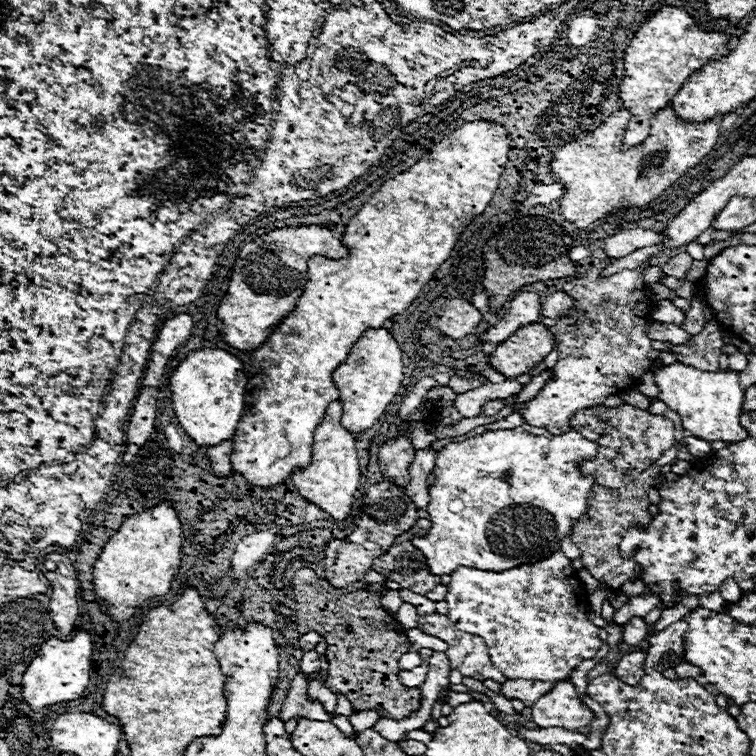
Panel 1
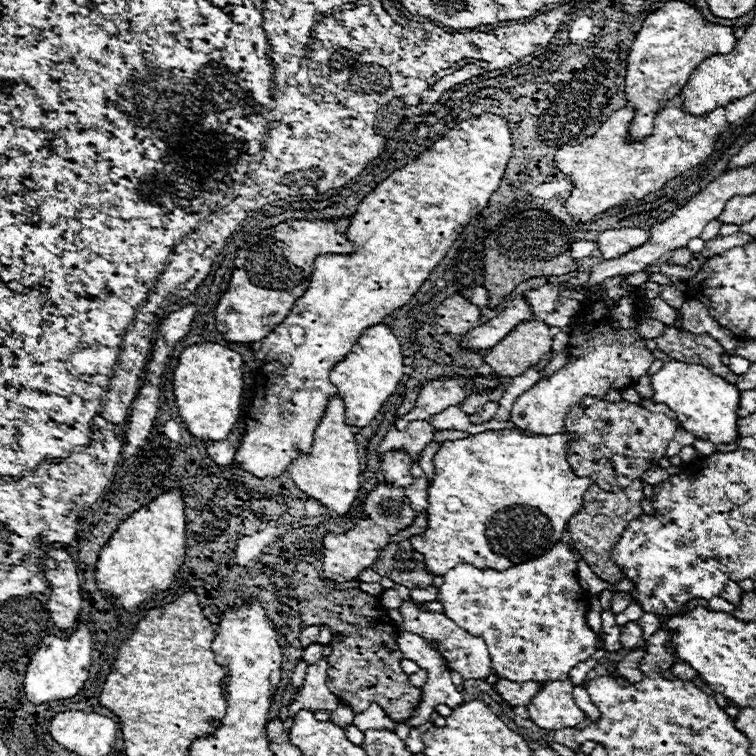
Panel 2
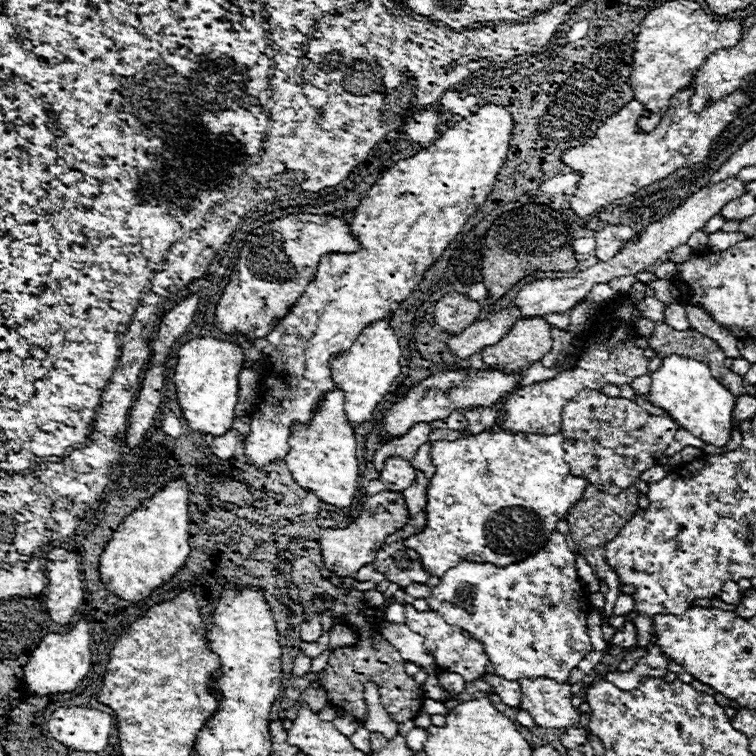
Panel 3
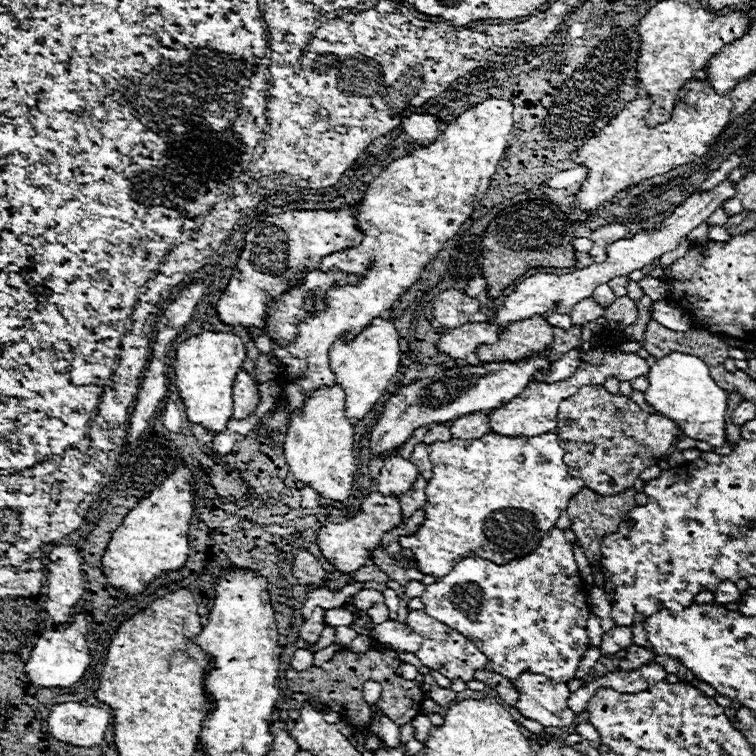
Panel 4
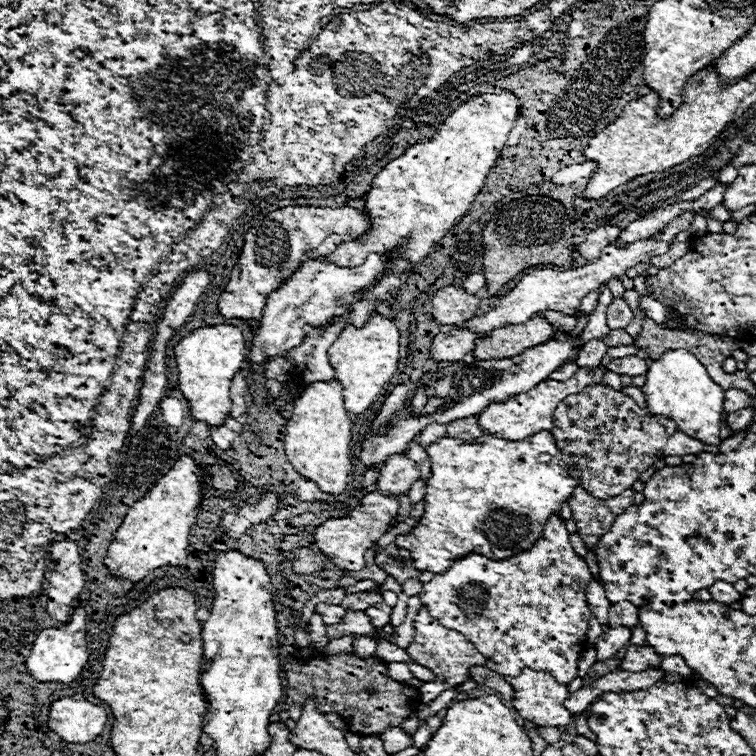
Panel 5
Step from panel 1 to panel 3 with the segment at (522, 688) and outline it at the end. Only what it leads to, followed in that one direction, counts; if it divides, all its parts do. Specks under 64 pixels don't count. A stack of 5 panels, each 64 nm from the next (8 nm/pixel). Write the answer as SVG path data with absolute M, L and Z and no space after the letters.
M484 674L484 676L482 676L482 680L484 680L484 682L488 682L492 688L496 688L496 694L502 698L502 702L504 702L504 704L518 708L520 698L522 698L522 688L520 688L520 684L518 684L518 682L502 680L500 676L490 676L490 674Z

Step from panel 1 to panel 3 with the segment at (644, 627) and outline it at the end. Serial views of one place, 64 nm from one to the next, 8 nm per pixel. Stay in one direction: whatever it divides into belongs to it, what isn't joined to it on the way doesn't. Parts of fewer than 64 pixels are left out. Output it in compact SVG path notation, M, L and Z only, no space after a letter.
M626 622L616 634L614 634L614 638L612 638L612 644L614 646L620 646L620 648L632 648L632 646L636 646L636 628L634 628L634 624L632 622Z

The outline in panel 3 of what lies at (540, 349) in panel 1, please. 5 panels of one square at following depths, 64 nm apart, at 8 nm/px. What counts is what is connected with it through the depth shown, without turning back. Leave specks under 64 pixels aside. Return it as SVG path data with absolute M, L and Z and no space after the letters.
M524 318L494 346L482 348L482 362L500 372L522 372L552 348L552 326L538 318Z

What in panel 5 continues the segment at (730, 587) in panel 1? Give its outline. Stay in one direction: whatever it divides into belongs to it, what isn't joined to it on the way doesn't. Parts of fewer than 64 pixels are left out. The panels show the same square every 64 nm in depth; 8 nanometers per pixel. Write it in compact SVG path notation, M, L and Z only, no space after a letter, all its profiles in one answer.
M724 580L714 582L714 586L710 586L708 590L712 594L712 600L720 602L720 604L732 604L732 602L738 602L742 598L740 592L736 592L736 588L730 582L724 582Z

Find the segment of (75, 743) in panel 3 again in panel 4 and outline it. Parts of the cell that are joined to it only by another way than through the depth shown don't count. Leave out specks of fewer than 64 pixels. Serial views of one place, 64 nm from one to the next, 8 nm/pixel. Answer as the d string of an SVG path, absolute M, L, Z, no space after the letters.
M66 702L66 704L56 704L50 710L48 728L50 734L64 744L92 748L104 742L110 718L112 718L110 712L102 708L78 702Z

